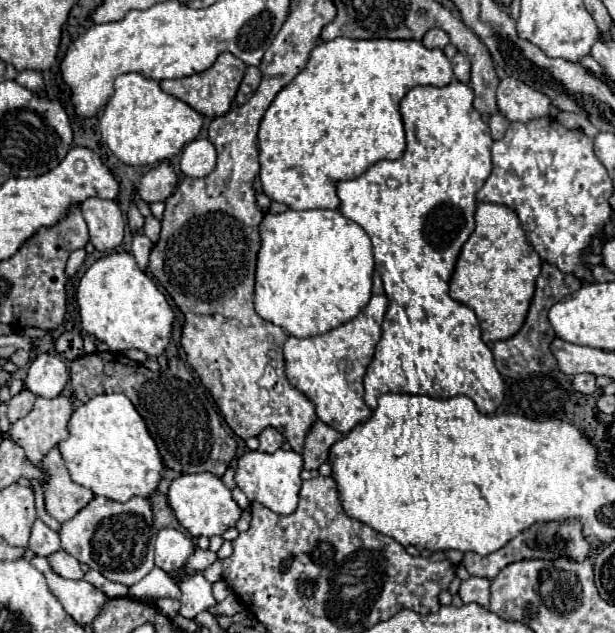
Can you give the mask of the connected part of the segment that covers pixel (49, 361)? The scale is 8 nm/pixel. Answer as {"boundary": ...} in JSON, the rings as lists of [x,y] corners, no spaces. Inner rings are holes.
{"boundary":[[[38,355],[30,367],[28,367],[28,377],[24,381],[26,389],[32,391],[38,397],[52,399],[62,393],[69,380],[69,370],[58,357],[54,355]]]}

